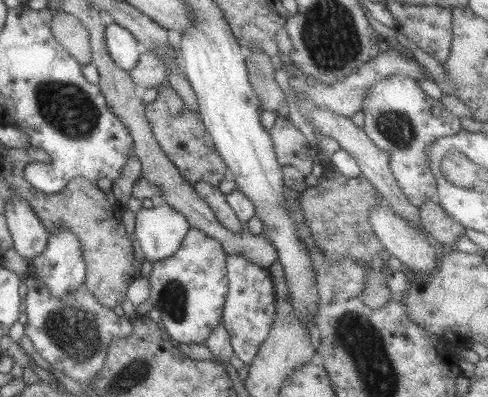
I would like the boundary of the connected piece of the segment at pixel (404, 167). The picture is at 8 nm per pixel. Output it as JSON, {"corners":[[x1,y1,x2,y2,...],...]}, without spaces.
{"corners":[[398,74,384,77,365,93,363,106,365,136,388,157,389,168,412,206,419,207,436,195,436,181,425,158,424,148,442,136,451,136,461,129,459,118,453,116,439,100,424,94,412,77]]}

